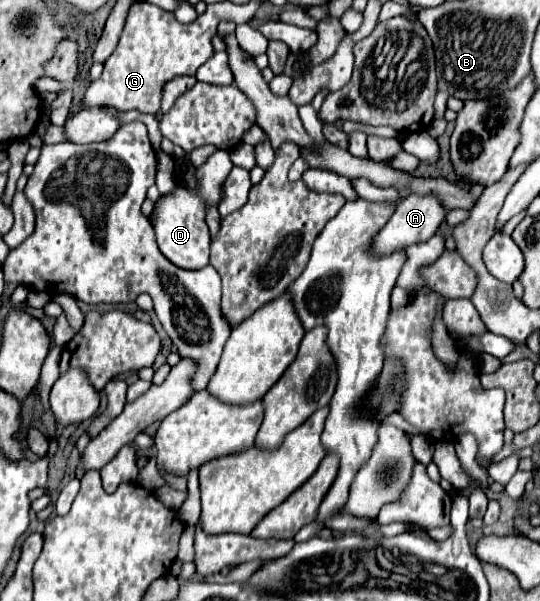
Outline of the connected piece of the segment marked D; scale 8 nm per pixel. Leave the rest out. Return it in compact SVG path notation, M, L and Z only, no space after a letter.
M215 151L203 165L195 167L195 187L185 185L181 179L175 189L167 195L161 195L155 201L153 209L153 227L157 235L157 245L161 253L181 269L201 269L209 263L209 227L205 223L205 215L209 207L217 207L223 199L223 187L233 169L227 151Z

